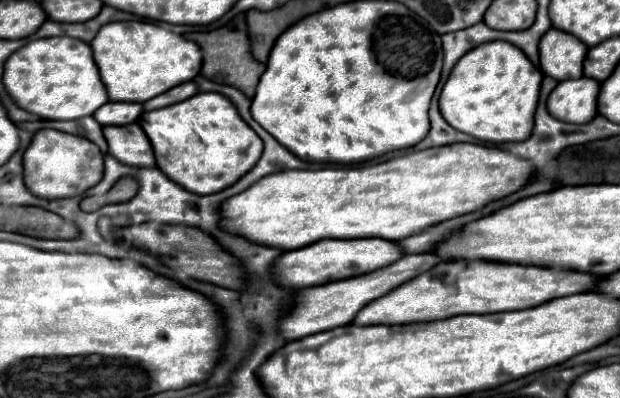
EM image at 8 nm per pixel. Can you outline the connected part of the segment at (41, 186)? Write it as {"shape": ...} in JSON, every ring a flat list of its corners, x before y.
{"shape":[[38,130,22,156,24,166,24,184,26,188,40,198,58,200,58,198,74,198,82,196,88,188,96,186,104,176,104,156,100,148,74,134,58,132,58,130]]}

